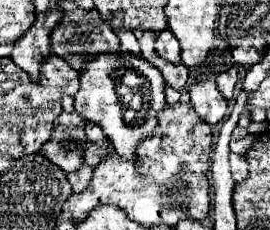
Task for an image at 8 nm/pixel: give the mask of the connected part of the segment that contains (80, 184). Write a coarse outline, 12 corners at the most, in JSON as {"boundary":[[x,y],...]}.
{"boundary":[[84,163],[81,171],[67,175],[73,193],[88,187],[94,168]]}

